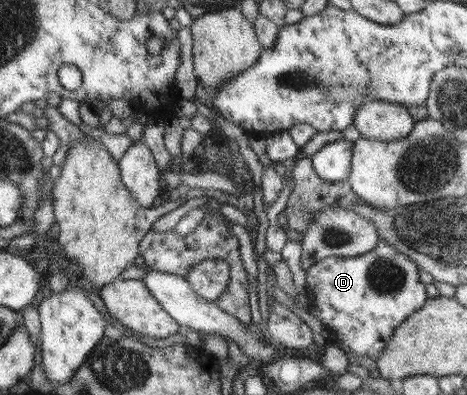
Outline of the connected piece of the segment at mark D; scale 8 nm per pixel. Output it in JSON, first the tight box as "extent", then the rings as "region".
{"extent":[306,240,429,359],"region":[[[385,240],[363,256],[330,256],[306,271],[310,302],[315,304],[317,319],[325,331],[339,339],[359,357],[379,359],[393,331],[429,298],[419,280],[419,267],[406,253],[399,252]]]}

